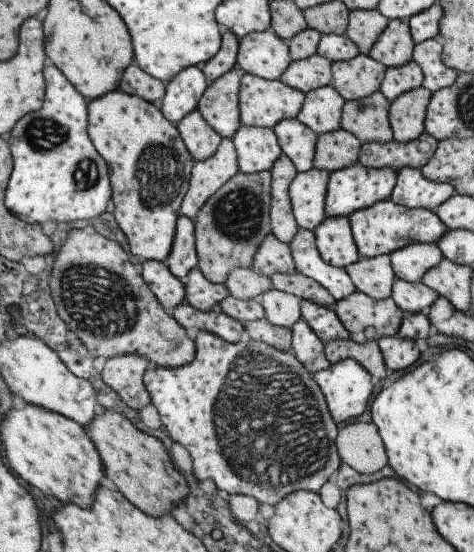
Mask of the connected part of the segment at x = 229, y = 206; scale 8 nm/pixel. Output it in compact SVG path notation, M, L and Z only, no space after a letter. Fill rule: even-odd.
M270 171L244 174L239 172L204 203L196 217L195 249L197 269L214 284L225 284L234 269L253 267L254 255L271 234Z

